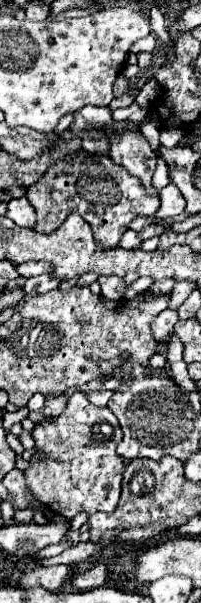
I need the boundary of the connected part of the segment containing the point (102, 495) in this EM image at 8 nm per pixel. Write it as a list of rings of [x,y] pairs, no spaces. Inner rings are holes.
[[[75,391],[59,417],[53,417],[45,427],[43,421],[35,423],[31,437],[37,443],[37,453],[33,455],[25,477],[33,495],[49,511],[73,519],[81,511],[113,513],[117,509],[125,463],[115,453],[115,447],[121,441],[121,427],[107,407],[99,409],[91,405],[81,391]],[[43,453],[47,453],[47,459],[37,461]]]

